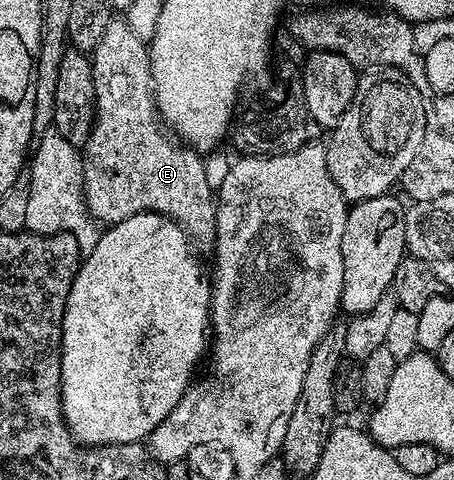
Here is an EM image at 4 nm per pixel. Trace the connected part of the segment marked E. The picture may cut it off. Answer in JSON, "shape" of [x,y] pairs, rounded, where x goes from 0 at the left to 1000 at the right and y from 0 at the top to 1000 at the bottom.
{"shape":[[[271,40],[242,42],[218,98],[200,113],[205,171],[214,215],[205,238],[205,269],[183,304],[183,381],[187,427],[205,458],[225,471],[258,469],[271,456],[289,456],[300,444],[355,444],[396,469],[410,494],[436,521],[471,508],[478,498],[478,423],[474,396],[456,385],[449,333],[432,313],[385,290],[346,231],[337,202],[337,158],[328,138],[328,104],[322,88],[291,69]]]}

